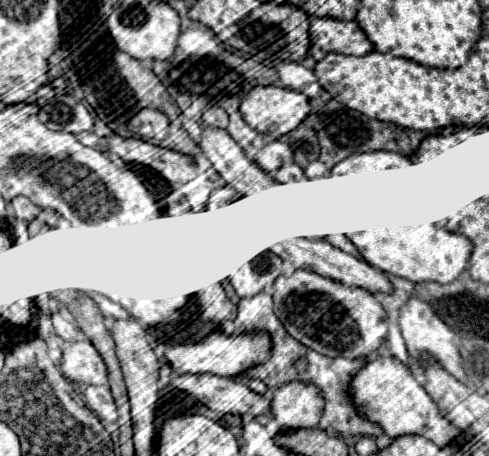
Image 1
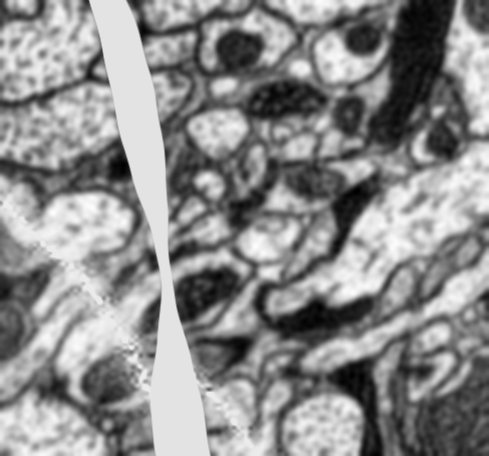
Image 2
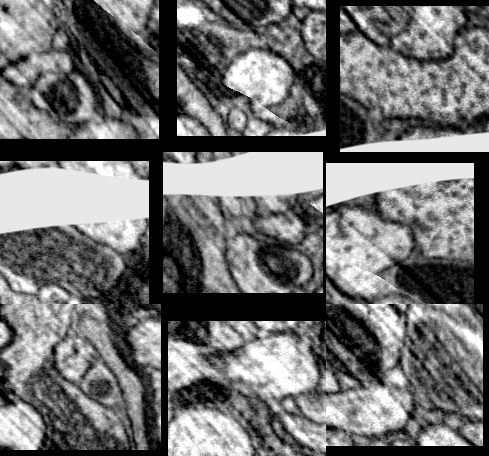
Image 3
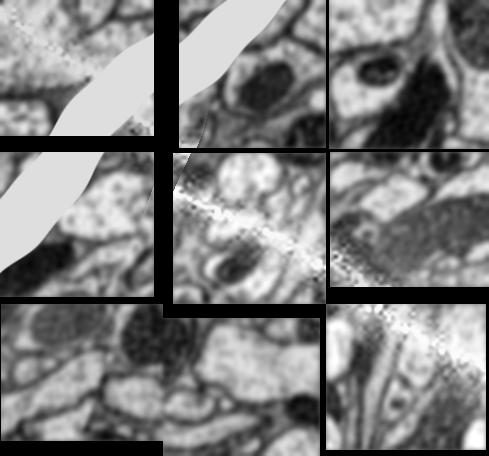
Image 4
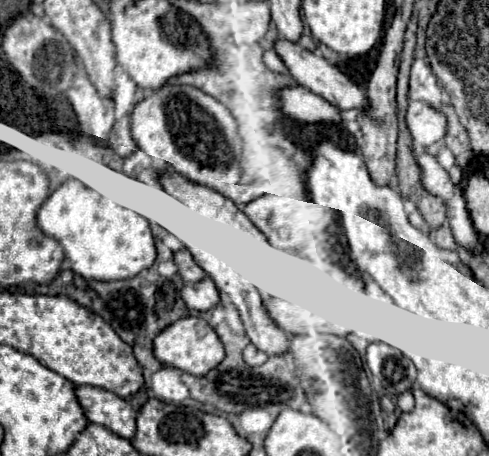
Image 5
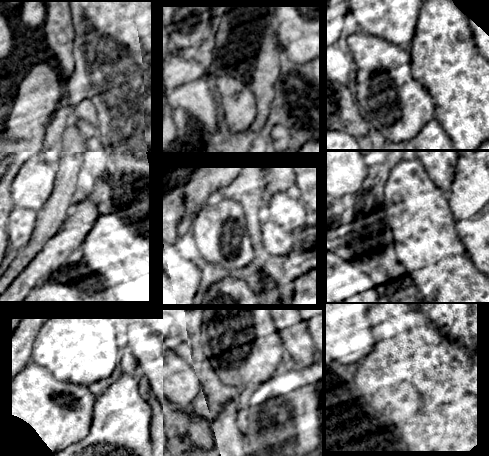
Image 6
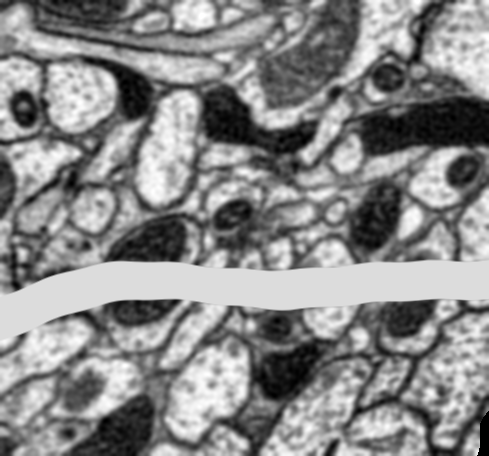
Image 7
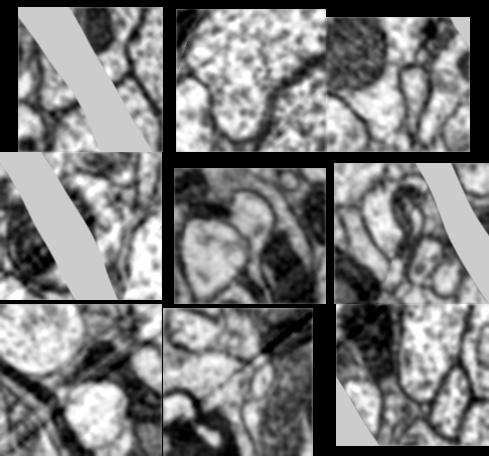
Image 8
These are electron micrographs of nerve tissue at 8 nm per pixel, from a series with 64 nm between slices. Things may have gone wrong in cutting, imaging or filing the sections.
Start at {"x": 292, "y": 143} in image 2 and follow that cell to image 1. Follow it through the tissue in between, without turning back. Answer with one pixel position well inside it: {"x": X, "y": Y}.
{"x": 238, "y": 171}

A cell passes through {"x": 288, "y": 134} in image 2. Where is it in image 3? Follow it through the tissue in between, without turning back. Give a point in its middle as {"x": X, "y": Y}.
{"x": 237, "y": 119}

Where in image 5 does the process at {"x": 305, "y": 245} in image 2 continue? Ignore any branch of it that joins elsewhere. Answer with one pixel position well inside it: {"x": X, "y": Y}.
{"x": 285, "y": 185}

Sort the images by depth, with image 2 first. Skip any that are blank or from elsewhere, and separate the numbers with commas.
2, 5, 1, 7, 6, 4, 3, 8

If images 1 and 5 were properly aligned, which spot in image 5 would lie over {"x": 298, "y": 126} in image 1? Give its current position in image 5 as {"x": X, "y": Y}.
{"x": 176, "y": 322}

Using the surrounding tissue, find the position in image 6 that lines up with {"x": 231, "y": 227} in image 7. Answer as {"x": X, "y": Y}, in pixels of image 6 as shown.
{"x": 240, "y": 244}

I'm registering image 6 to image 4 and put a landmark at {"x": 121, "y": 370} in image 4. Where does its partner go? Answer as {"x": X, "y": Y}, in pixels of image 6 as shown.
{"x": 220, "y": 392}

